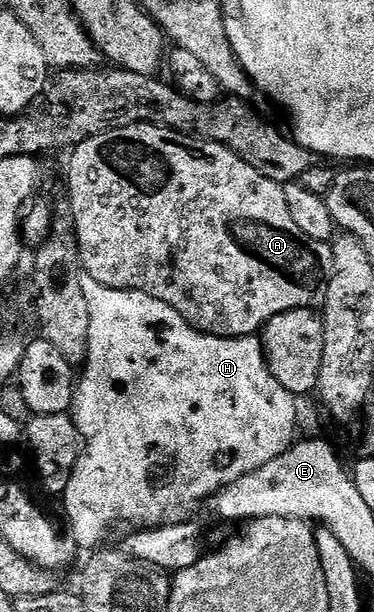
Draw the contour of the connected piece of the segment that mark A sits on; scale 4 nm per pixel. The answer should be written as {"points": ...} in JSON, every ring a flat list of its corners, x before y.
{"points":[[135,122,133,126,120,126,116,130,107,130,98,136,94,136,90,140,86,140,82,144,78,144,71,153,67,155,67,158,68,199,66,199,66,202,72,212,72,224,76,227,76,242,80,246,80,265,83,273,87,275,91,281,97,282,98,284,106,284,106,288,146,292,146,296,154,296,154,300,162,300,162,304,170,304,170,308,174,308,174,312,178,312,178,316,182,316,182,320,186,320,186,324,190,324,193,328,199,330,201,334,213,334,219,338,246,338,256,336,263,331,264,325,266,325,271,318,278,316,282,312,311,310,313,308,323,307,324,297,328,291,330,272,332,271,331,245,326,242,319,242,318,240,310,240,310,236,306,236,306,232,302,232,299,230,298,224,294,224,294,219,290,217,290,211,286,204,286,192,281,183,275,182,274,180,266,180,266,176,262,176,262,172,257,172,255,168,250,168,250,164,246,164,246,160,234,156,234,152,230,152,222,144,218,144,217,142,204,142,200,138,188,138,184,134,179,134,178,132,157,126,150,122]]}

